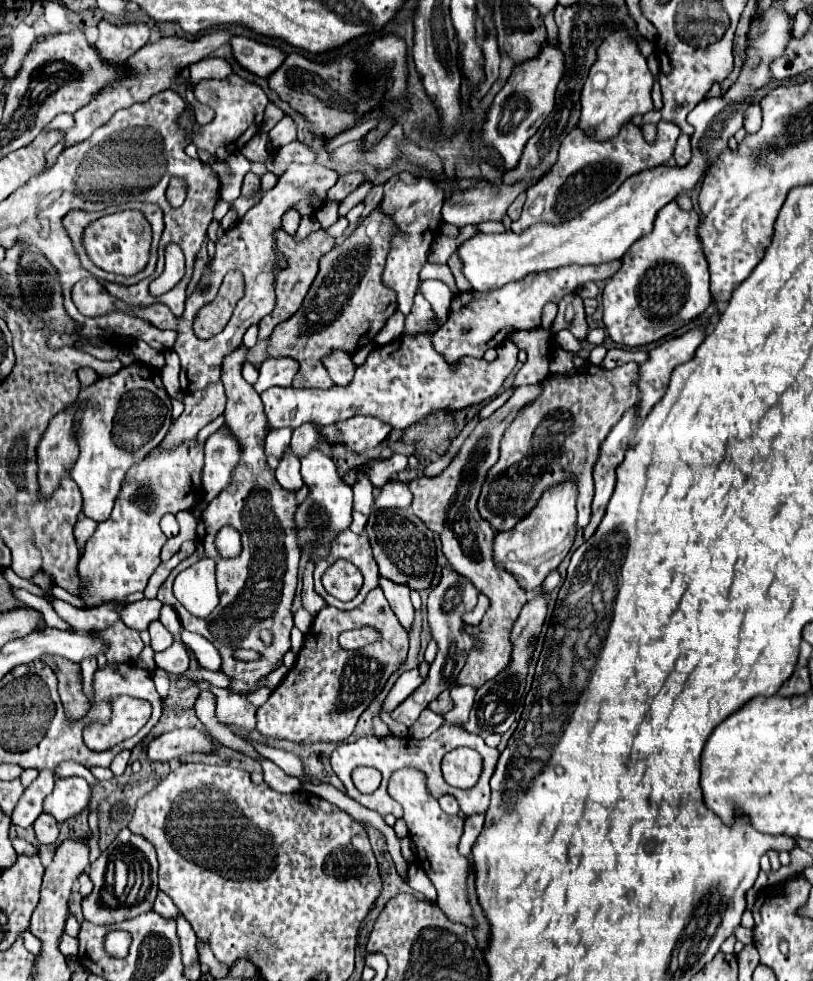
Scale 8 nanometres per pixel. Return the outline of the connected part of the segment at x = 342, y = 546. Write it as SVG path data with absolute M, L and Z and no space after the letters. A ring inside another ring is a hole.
M350 529L344 531L344 535L340 535L340 539L336 539L336 543L332 543L332 551L328 553L328 557L330 557L328 561L326 559L320 559L320 563L316 563L316 571L314 571L316 591L326 599L328 605L334 605L338 609L354 609L354 607L358 607L366 599L366 595L372 589L376 589L380 585L380 573L378 573L378 567L376 567L374 557L372 557L370 539L368 539L366 533L356 535ZM338 557L344 557L350 563L354 563L362 571L362 575L364 575L364 585L362 585L360 593L352 601L348 601L348 603L342 603L342 601L334 599L332 595L328 595L324 591L324 587L322 587L322 581L320 581L322 573L328 569L328 565L334 563Z

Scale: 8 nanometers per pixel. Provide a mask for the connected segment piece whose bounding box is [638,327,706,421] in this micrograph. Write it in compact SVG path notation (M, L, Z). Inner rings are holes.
M696 327L688 331L686 335L670 339L648 353L648 361L638 367L638 389L640 389L638 411L642 421L666 393L670 373L674 371L674 367L694 357L694 351L702 343L704 335L706 331Z

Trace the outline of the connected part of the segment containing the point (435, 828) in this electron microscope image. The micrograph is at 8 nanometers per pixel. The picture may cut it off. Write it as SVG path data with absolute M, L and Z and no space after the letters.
M404 767L402 771L392 773L388 781L388 793L404 807L404 821L408 825L410 839L416 845L416 863L424 869L426 875L430 875L430 881L438 891L438 907L444 911L448 919L462 923L468 929L474 929L476 919L468 903L466 887L470 861L458 853L458 841L464 831L464 819L456 815L444 815L444 811L438 805L438 799L434 799L426 787L426 775L418 769Z

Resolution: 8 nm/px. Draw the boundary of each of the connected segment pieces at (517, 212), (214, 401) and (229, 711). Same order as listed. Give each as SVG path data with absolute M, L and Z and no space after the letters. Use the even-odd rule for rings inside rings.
M520 193L520 195L514 199L514 203L508 207L508 217L510 217L512 221L519 219L522 212L522 205L524 205L525 201L526 193Z
M222 381L210 383L202 391L188 393L184 397L184 413L170 427L168 435L160 445L172 447L184 439L198 435L202 427L212 423L224 411L224 385Z
M210 687L208 691L216 699L216 715L222 723L226 723L228 727L238 727L246 731L252 731L256 727L258 709L246 697L232 693L228 689L218 689L218 687Z

